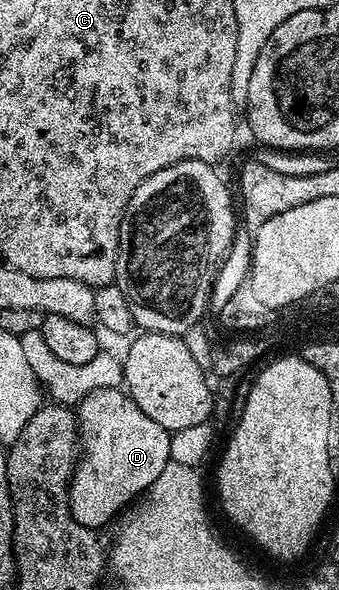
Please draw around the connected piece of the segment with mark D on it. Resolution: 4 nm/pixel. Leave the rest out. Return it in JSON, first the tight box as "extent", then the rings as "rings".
{"extent":[68,388,172,528],"rings":[[[120,388],[90,392],[78,403],[74,413],[80,427],[81,451],[68,484],[70,512],[78,524],[101,528],[127,502],[135,503],[154,480],[158,480],[166,464],[172,461],[172,434],[162,428],[162,424],[154,424],[154,420]]]}

